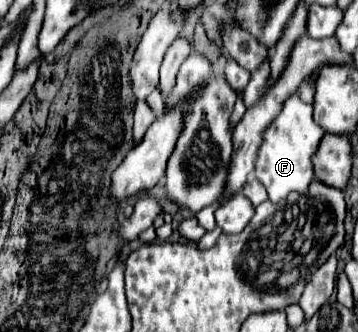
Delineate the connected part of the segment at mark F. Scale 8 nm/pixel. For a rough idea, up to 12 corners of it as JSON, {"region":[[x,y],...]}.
{"region":[[292,94],[264,132],[256,178],[272,202],[308,192],[324,138]]}

